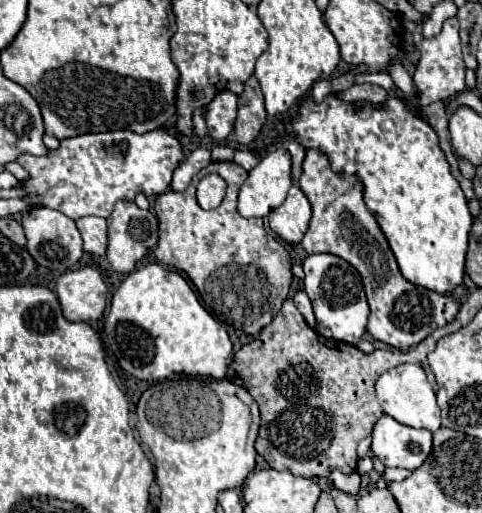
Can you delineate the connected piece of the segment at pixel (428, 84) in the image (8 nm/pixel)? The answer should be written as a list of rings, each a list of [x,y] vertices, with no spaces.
[[[449,18],[443,22],[443,30],[433,40],[421,40],[421,24],[405,22],[405,30],[413,34],[413,40],[417,44],[417,50],[421,52],[421,60],[417,66],[417,72],[413,76],[413,82],[419,92],[421,106],[427,106],[431,102],[445,102],[459,92],[465,90],[465,62],[461,58],[461,42],[459,42],[459,22],[457,18]]]

